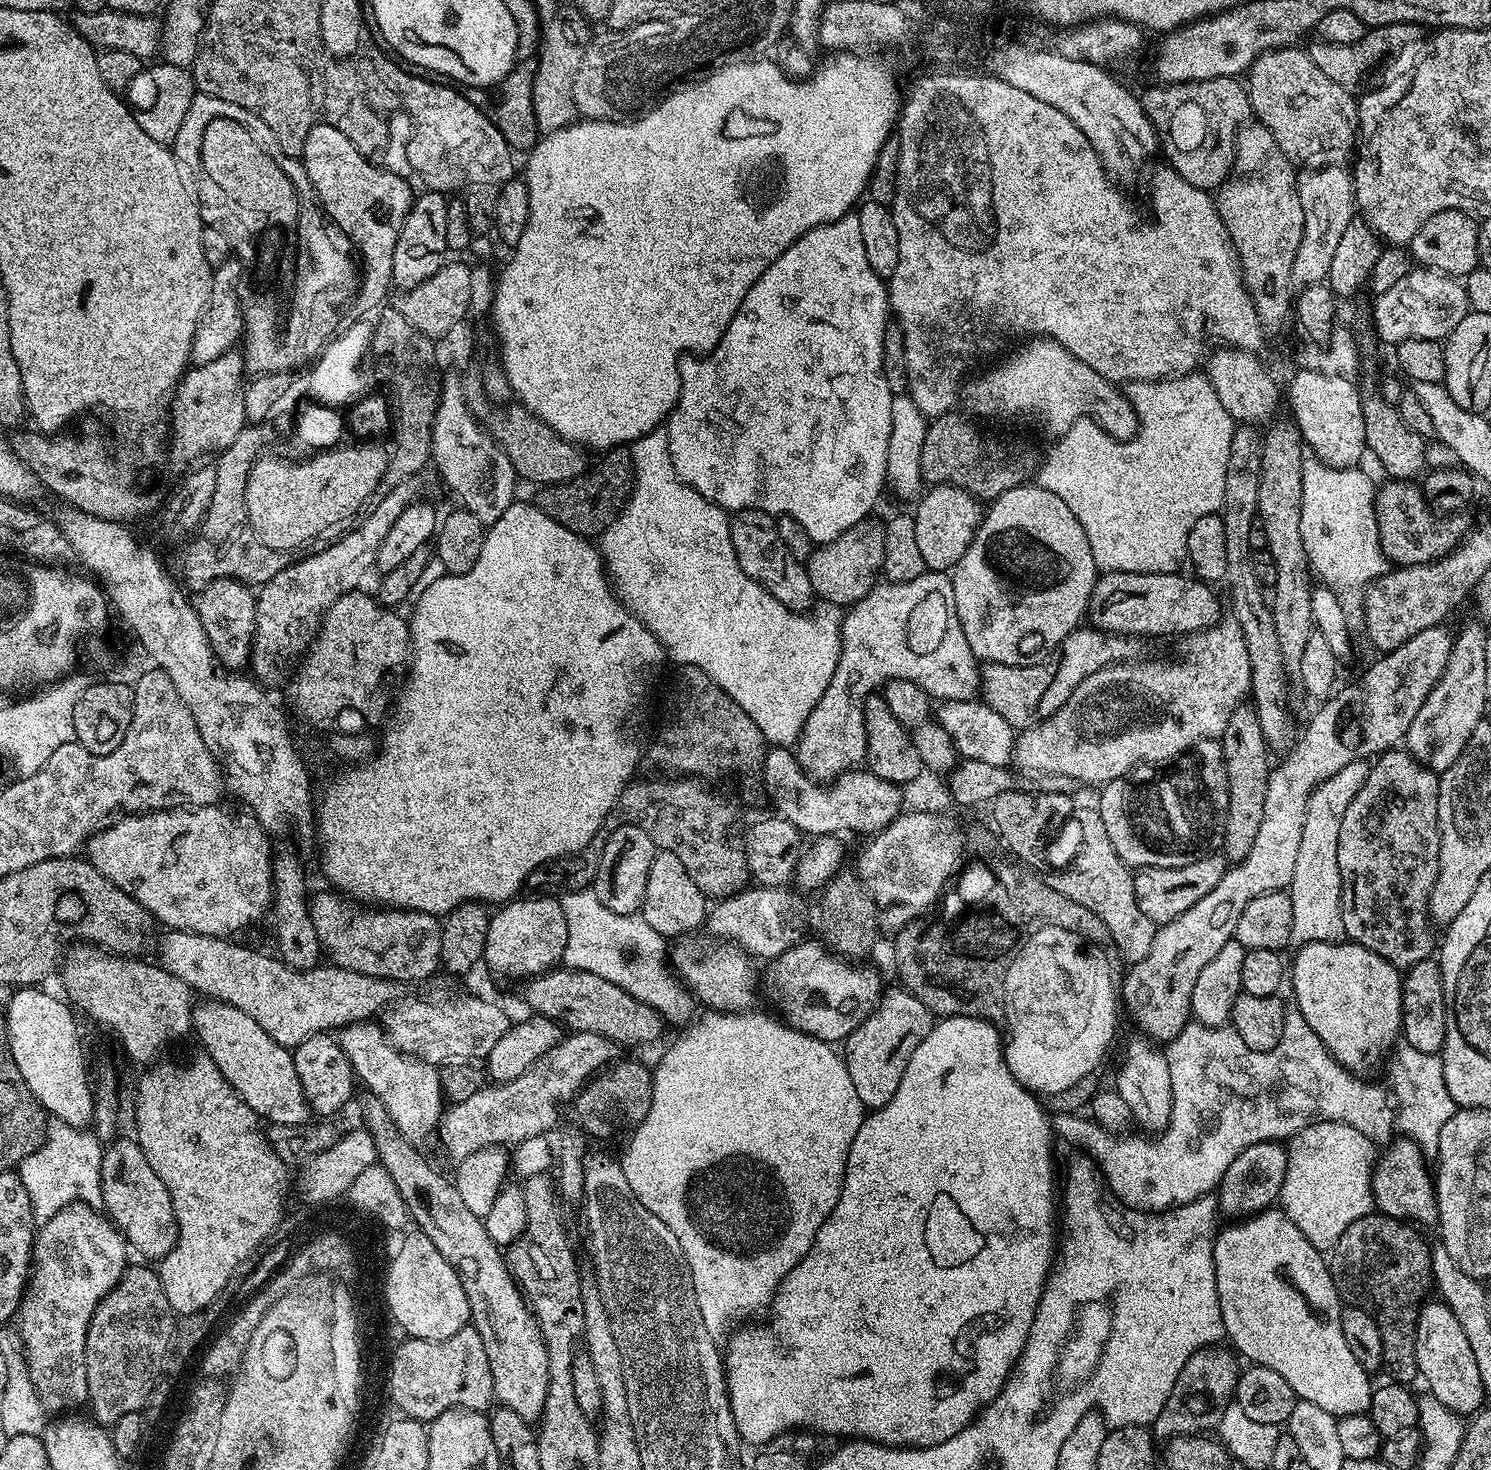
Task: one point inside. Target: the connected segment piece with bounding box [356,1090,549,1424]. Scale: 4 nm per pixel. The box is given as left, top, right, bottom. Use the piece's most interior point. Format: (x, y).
(519, 1366)

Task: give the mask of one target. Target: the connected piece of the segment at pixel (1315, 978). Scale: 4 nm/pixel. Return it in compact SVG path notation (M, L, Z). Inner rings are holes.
M1315 940L1309 944L1301 944L1295 950L1296 957L1290 960L1290 988L1292 984L1292 992L1296 995L1295 1011L1302 1014L1302 1018L1306 1018L1306 1022L1310 1026L1310 1030L1314 1030L1314 1034L1318 1034L1318 1038L1322 1038L1322 1042L1328 1048L1330 1053L1337 1062L1342 1065L1350 1073L1364 1074L1360 1072L1372 1072L1376 1067L1379 1069L1385 1063L1386 1054L1393 1051L1394 1045L1402 1036L1402 983L1401 969L1395 968L1390 962L1386 962L1386 958L1380 956L1377 949L1359 942L1333 942L1331 940Z

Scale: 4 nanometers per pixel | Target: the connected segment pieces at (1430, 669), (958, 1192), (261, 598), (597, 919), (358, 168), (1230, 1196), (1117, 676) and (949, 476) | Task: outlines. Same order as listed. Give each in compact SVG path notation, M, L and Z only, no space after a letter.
M1436 624L1430 630L1422 630L1422 634L1414 634L1414 638L1410 638L1406 642L1402 642L1402 646L1398 646L1392 652L1386 652L1377 655L1377 660L1369 666L1364 672L1364 677L1360 680L1360 685L1357 688L1344 688L1335 693L1327 702L1319 705L1317 712L1308 720L1308 725L1303 725L1302 731L1299 733L1295 744L1283 756L1284 761L1280 765L1273 767L1268 773L1268 785L1266 786L1266 802L1262 810L1262 823L1258 826L1258 835L1254 837L1254 846L1250 846L1250 854L1246 854L1246 858L1242 858L1229 867L1228 871L1222 874L1222 882L1218 882L1218 886L1214 886L1214 890L1210 890L1210 894L1206 894L1206 898L1202 898L1196 902L1190 910L1172 920L1170 923L1161 925L1155 934L1154 942L1150 946L1150 954L1146 954L1146 958L1142 958L1142 962L1131 965L1127 970L1128 973L1124 976L1124 988L1122 984L1122 1004L1128 1007L1128 1012L1132 1015L1132 1020L1145 1032L1147 1039L1152 1042L1169 1042L1182 1031L1182 1029L1190 1023L1192 1014L1192 995L1194 994L1194 982L1198 982L1198 974L1202 974L1202 966L1206 966L1206 962L1210 962L1210 958L1214 958L1214 954L1218 954L1218 950L1222 950L1226 942L1230 942L1236 935L1236 927L1238 926L1238 918L1242 918L1242 910L1246 910L1246 906L1250 906L1250 902L1254 902L1254 898L1258 898L1267 892L1282 892L1291 885L1294 878L1294 862L1298 862L1298 846L1302 846L1302 830L1306 822L1306 810L1308 803L1312 797L1312 791L1321 784L1324 780L1328 780L1334 774L1338 774L1338 770L1342 770L1342 766L1350 766L1350 762L1355 760L1368 760L1375 758L1382 752L1391 752L1405 739L1410 725L1413 724L1413 719L1417 717L1418 710L1426 701L1427 695L1434 690L1434 686L1442 678L1444 668L1447 666L1447 660L1450 658L1453 633L1447 632L1447 627L1444 624Z
M945 1016L939 1022L933 1023L930 1034L918 1042L914 1054L910 1054L910 1062L906 1062L906 1074L902 1074L902 1082L898 1082L898 1090L894 1090L894 1098L886 1102L886 1106L869 1111L865 1115L862 1126L858 1126L858 1134L854 1134L854 1142L850 1142L850 1150L846 1158L846 1170L844 1171L844 1185L840 1191L838 1202L834 1210L822 1222L822 1226L816 1235L816 1241L810 1246L806 1258L776 1289L776 1295L772 1297L770 1313L772 1312L772 1325L769 1328L744 1328L741 1332L733 1331L727 1337L728 1352L723 1353L724 1374L728 1382L728 1405L732 1407L732 1417L736 1423L736 1432L741 1441L748 1444L764 1444L772 1440L783 1428L791 1430L811 1430L817 1434L825 1432L828 1436L848 1436L844 1438L859 1438L871 1440L873 1444L882 1444L886 1448L925 1448L926 1446L938 1446L946 1442L946 1438L954 1438L958 1430L962 1430L967 1424L976 1419L978 1413L987 1408L993 1400L999 1396L1004 1383L1007 1382L1014 1365L1024 1352L1024 1347L1030 1334L1030 1326L1036 1317L1036 1307L1040 1304L1040 1296L1044 1293L1044 1286L1054 1267L1054 1253L1058 1248L1058 1236L1056 1240L1056 1224L1058 1228L1058 1176L1052 1173L1052 1140L1054 1133L1050 1123L1049 1113L1044 1113L1044 1108L1028 1089L1023 1088L1010 1074L1010 1070L1004 1061L1004 1045L1002 1032L995 1028L992 1020L979 1020L969 1016Z
M409 478L394 484L392 489L383 493L376 505L371 505L372 513L357 526L353 532L345 534L341 540L325 546L313 556L297 559L295 564L286 566L282 574L274 574L270 582L259 585L256 599L256 632L252 638L250 672L261 685L269 686L280 676L276 663L280 651L288 648L292 640L306 640L313 637L320 627L321 619L331 604L347 592L355 592L361 587L364 575L373 571L378 546L382 538L394 526L394 521L406 510L406 506L417 503L420 488L415 479Z
M592 888L565 893L559 897L567 928L563 967L598 974L598 978L606 978L606 982L622 986L622 990L638 998L638 1002L646 1002L646 1006L660 1013L669 1025L687 1025L697 1015L697 1001L677 979L673 969L666 965L666 938L651 929L643 913L615 914L599 901Z
M329 124L314 126L310 134L306 134L302 161L309 174L315 199L320 199L318 204L325 217L351 241L354 248L356 243L355 251L358 253L358 264L362 269L358 276L358 300L360 296L361 306L379 309L385 303L383 300L387 298L388 291L393 291L394 288L392 282L394 246L398 246L400 227L406 214L411 210L414 199L414 191L412 192L411 186L408 185L409 181L405 177L389 172L387 168L373 162L369 157L363 156L354 146L354 142L350 142L350 138L342 134L342 130Z
M1267 1140L1254 1146L1246 1146L1230 1166L1226 1166L1226 1174L1222 1174L1218 1189L1218 1208L1228 1218L1247 1218L1265 1208L1271 1208L1280 1199L1282 1182L1286 1182L1286 1162L1288 1149L1283 1143Z
M1224 618L1205 632L1185 635L1179 644L1181 664L1140 658L1135 662L1111 664L1078 682L1074 694L1066 698L1054 715L1033 728L1023 729L1015 737L1015 767L1024 768L1020 770L1028 774L1053 772L1074 778L1081 785L1103 786L1114 778L1127 776L1138 764L1159 766L1185 755L1200 740L1223 737L1230 714L1249 699L1252 691L1250 654L1240 624L1235 618Z
M957 414L937 416L927 425L925 442L922 445L921 478L928 486L953 484L965 488L968 493L981 502L991 502L1006 490L1014 490L1020 484L1029 483L1038 471L1038 455L1024 444L1007 444L996 436L987 436L971 419L963 420Z

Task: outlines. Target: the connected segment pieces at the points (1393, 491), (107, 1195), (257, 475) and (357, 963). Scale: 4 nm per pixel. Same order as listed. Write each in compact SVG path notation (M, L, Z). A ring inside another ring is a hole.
M1389 479L1388 484L1380 484L1376 494L1376 521L1378 522L1378 534L1380 545L1385 556L1396 566L1407 566L1409 564L1431 564L1433 560L1447 556L1461 540L1465 539L1469 531L1470 523L1464 514L1434 514L1425 493L1415 483L1406 480Z
M116 1138L105 1147L102 1154L100 1185L104 1199L103 1211L120 1229L129 1245L135 1251L137 1248L148 1259L145 1261L159 1262L166 1254L170 1254L170 1250L176 1244L176 1235L180 1232L176 1225L170 1190L162 1186L162 1178L154 1174L154 1166L146 1162L146 1154L142 1154L137 1140Z
M378 442L358 443L346 448L323 449L300 462L265 455L252 464L247 476L246 510L252 532L263 545L298 550L303 542L346 521L369 503L368 498L377 493L384 479L390 454Z
M327 890L311 897L308 909L318 934L318 942L327 959L338 968L354 970L383 980L394 980L401 986L412 984L415 980L428 980L441 967L442 924L437 917L425 912L409 912L407 908L387 906L365 906L336 890Z

